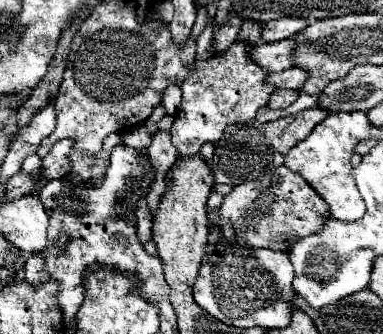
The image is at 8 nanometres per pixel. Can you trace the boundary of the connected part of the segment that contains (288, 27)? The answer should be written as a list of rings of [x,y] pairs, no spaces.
[[[282,17],[278,21],[270,21],[262,27],[262,39],[264,43],[274,43],[274,41],[282,41],[292,37],[294,33],[302,31],[308,23],[296,17]]]

